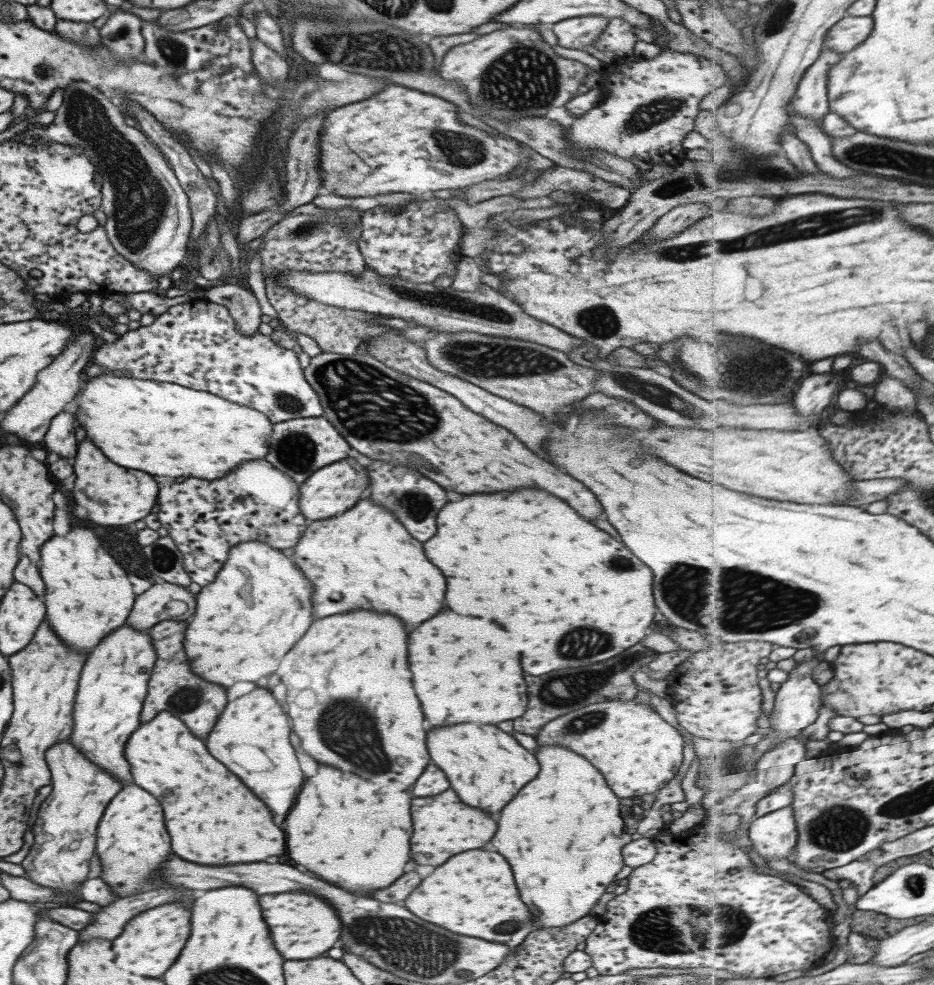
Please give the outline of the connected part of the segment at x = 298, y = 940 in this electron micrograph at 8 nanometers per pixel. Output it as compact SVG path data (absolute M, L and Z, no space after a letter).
M281 892L281 894L267 894L259 898L263 920L271 932L273 946L285 960L307 960L321 956L327 952L341 932L341 922L325 900L319 896L311 896L307 892Z

